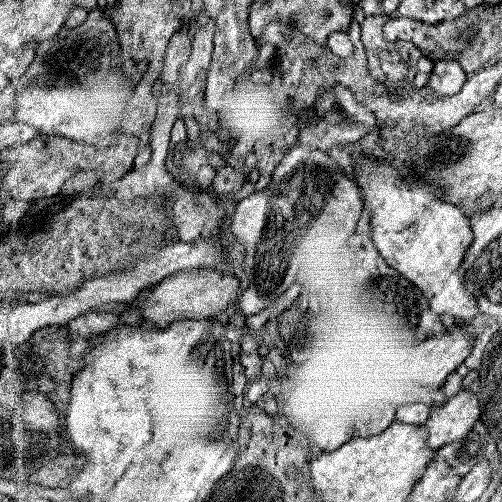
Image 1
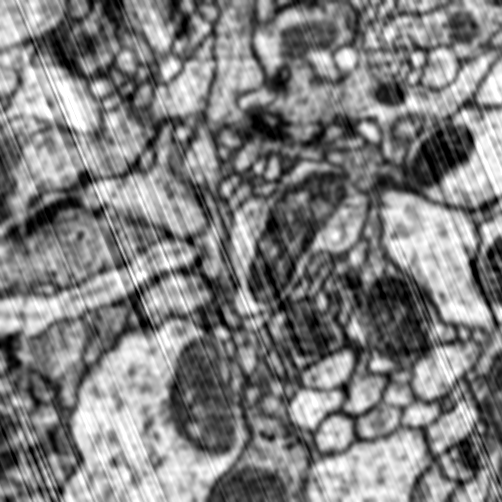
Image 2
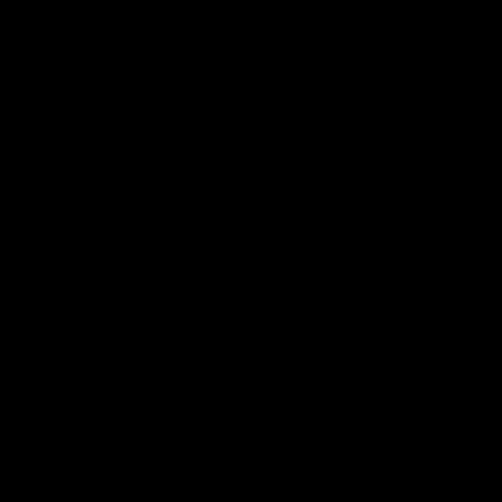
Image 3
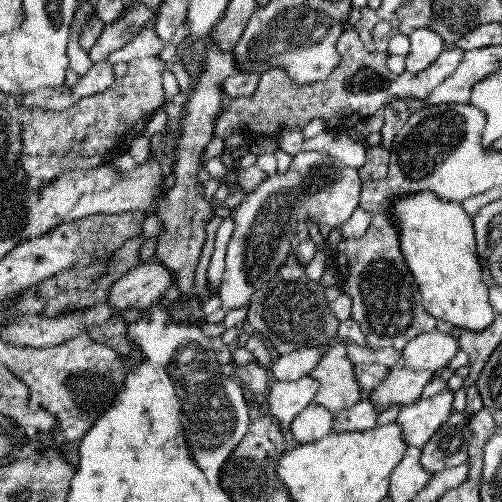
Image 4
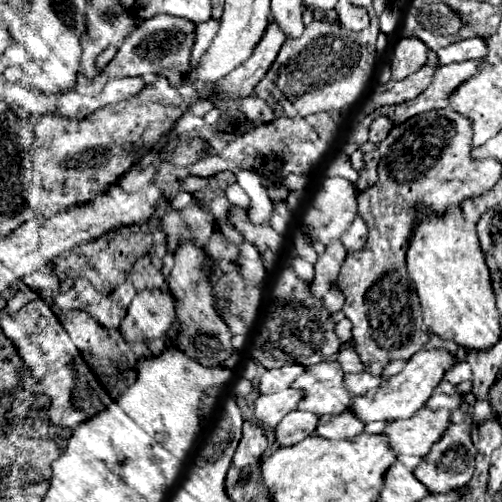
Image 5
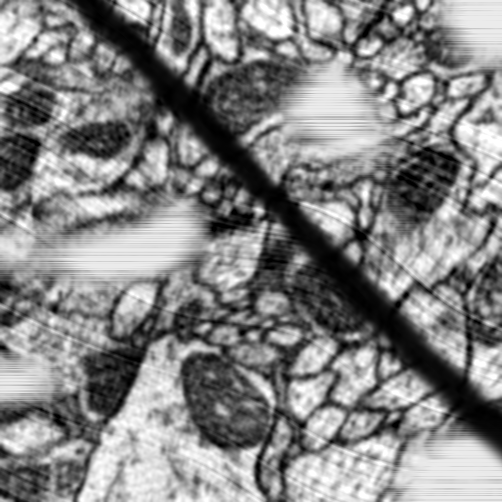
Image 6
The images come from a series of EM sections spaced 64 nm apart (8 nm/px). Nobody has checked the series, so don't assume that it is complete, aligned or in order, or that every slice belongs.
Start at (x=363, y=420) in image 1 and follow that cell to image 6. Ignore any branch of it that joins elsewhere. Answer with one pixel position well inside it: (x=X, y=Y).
(x=359, y=424)

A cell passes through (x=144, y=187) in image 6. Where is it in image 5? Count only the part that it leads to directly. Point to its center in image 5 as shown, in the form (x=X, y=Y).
(x=134, y=180)

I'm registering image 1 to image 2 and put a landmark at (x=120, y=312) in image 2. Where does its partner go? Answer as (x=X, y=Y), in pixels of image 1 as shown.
(x=116, y=317)

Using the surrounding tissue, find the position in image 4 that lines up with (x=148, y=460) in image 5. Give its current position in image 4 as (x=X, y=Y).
(x=138, y=466)

